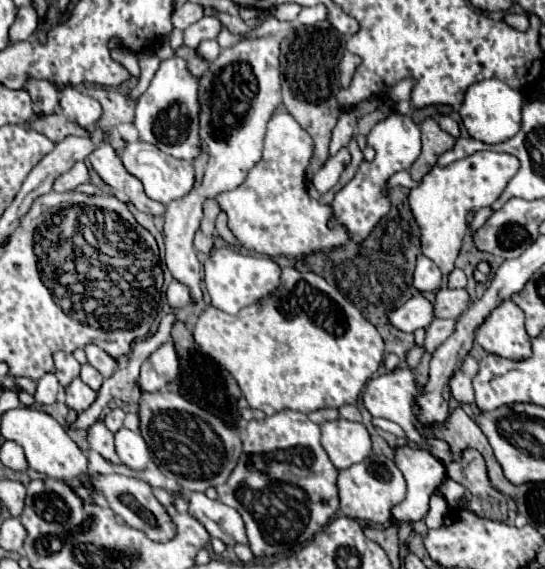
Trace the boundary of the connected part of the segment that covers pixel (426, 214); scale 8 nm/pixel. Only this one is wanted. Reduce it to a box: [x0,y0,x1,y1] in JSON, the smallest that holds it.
[410,151,520,275]

